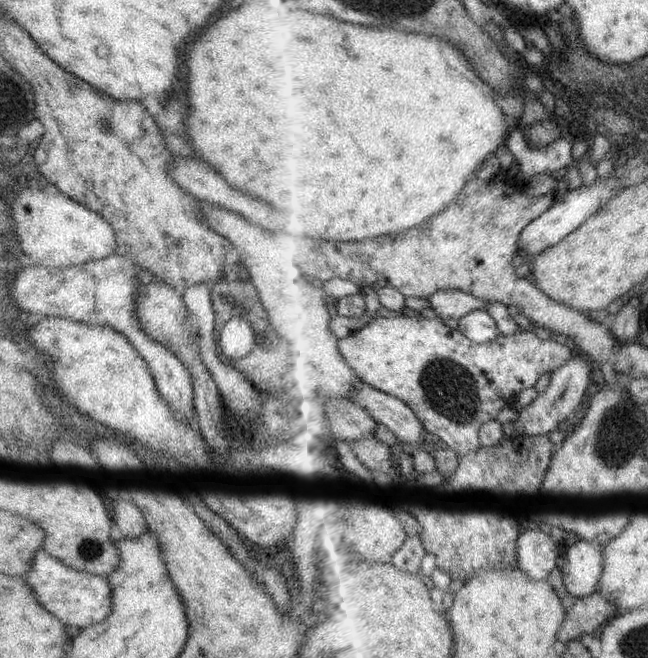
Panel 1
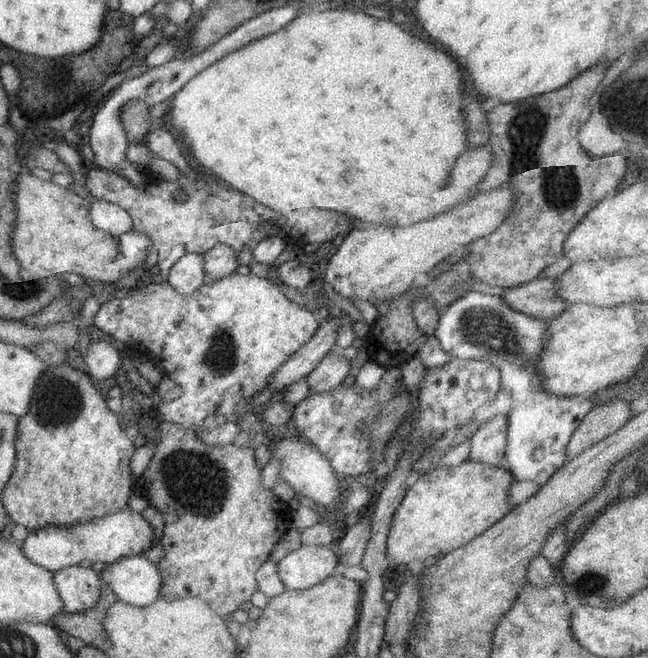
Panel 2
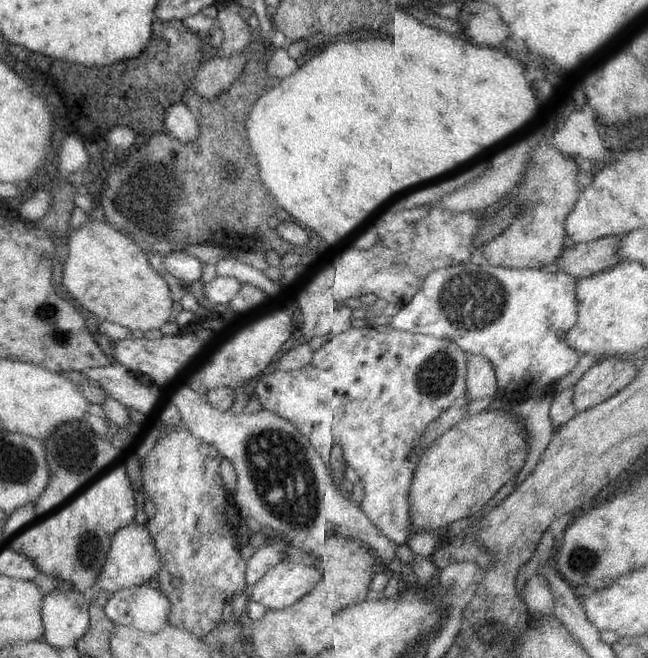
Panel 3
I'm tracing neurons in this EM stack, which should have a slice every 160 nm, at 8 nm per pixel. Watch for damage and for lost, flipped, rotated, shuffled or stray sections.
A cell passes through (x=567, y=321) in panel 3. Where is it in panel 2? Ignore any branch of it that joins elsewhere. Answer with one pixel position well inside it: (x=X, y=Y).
(x=476, y=327)

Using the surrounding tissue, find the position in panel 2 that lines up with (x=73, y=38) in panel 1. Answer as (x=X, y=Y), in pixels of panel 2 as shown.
(x=542, y=48)

